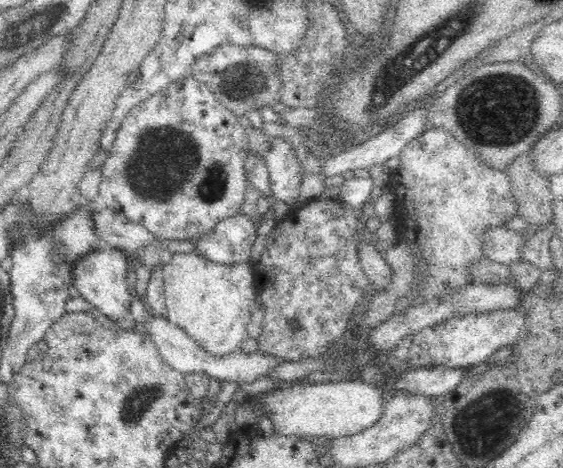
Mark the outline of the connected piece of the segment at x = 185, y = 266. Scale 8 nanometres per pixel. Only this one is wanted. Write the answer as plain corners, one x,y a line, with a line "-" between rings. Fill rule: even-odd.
195,251
173,254
170,261
162,267
168,320
184,329
205,351
214,356
239,351
241,343
249,338
247,325
255,311
253,271
253,265
249,263
225,265
205,259

